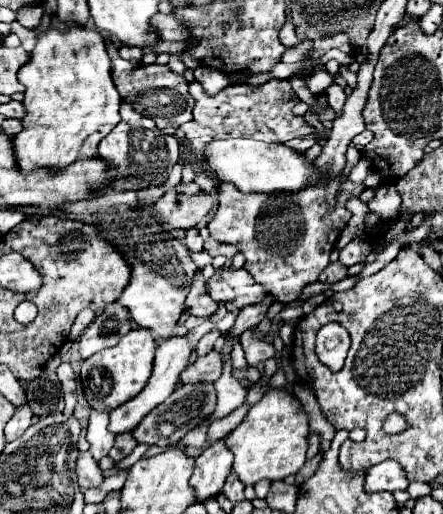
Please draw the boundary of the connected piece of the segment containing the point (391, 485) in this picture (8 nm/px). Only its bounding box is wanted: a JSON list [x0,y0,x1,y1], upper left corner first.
[365,460,407,492]

